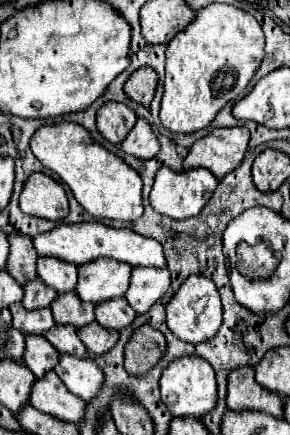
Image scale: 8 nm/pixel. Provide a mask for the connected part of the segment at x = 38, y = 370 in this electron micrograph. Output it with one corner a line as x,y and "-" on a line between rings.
27,337
25,339
25,365
35,373
35,377
43,379
47,371
51,371
59,363
59,353
45,341
45,337

